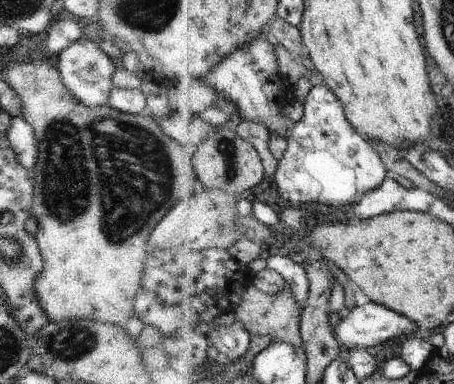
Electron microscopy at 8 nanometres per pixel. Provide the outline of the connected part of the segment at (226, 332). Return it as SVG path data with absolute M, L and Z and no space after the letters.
M211 324L207 325L203 331L210 342L210 351L224 354L231 362L241 359L252 342L252 332L248 332L241 326L222 326L217 331L209 330Z

